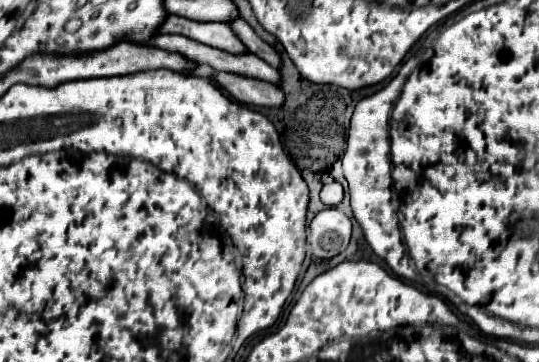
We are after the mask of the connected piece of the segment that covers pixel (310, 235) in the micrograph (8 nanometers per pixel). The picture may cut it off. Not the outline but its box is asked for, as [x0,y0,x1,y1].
[307,207,351,259]

